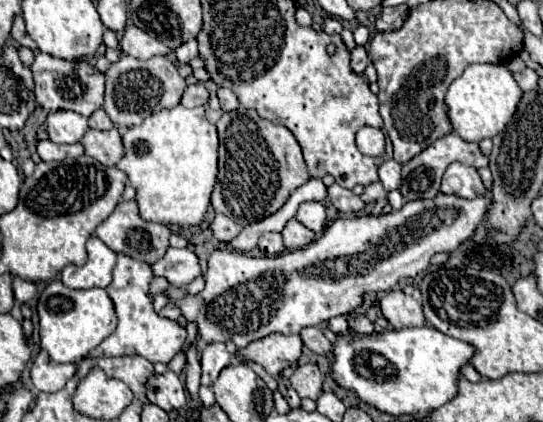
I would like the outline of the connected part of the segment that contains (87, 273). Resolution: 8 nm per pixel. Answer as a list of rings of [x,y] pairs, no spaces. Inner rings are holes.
[[[96,235],[88,239],[86,243],[86,251],[88,251],[88,261],[78,267],[78,265],[68,265],[62,271],[62,283],[70,289],[90,289],[90,287],[108,287],[112,281],[112,269],[116,265],[116,253],[106,247],[106,243],[102,243],[102,239],[98,239]]]

